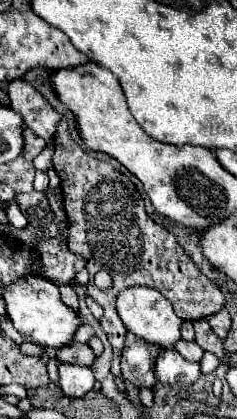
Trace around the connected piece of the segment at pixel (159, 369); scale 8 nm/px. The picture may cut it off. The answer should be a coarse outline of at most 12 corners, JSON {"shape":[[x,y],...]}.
{"shape":[[161,348],[155,378],[187,386],[201,376],[201,362]]}

